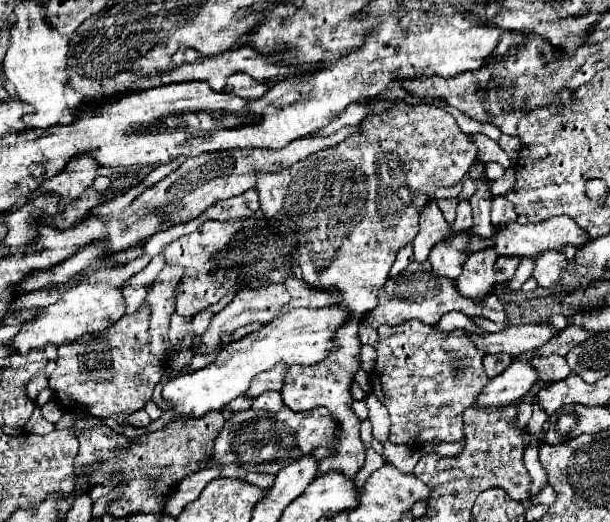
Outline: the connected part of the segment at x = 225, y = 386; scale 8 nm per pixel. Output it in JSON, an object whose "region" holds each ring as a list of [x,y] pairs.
{"region":[[[324,307],[324,309],[294,309],[292,313],[286,313],[278,321],[272,321],[264,325],[260,331],[244,337],[242,341],[236,341],[222,349],[212,365],[206,369],[194,371],[190,375],[180,375],[172,381],[168,381],[162,389],[162,395],[172,401],[172,409],[178,411],[178,419],[186,421],[190,415],[202,417],[204,413],[216,409],[222,411],[232,399],[240,397],[248,383],[260,375],[262,371],[272,369],[274,365],[316,365],[332,349],[336,349],[336,331],[350,321],[352,313],[348,309],[338,307]]]}

